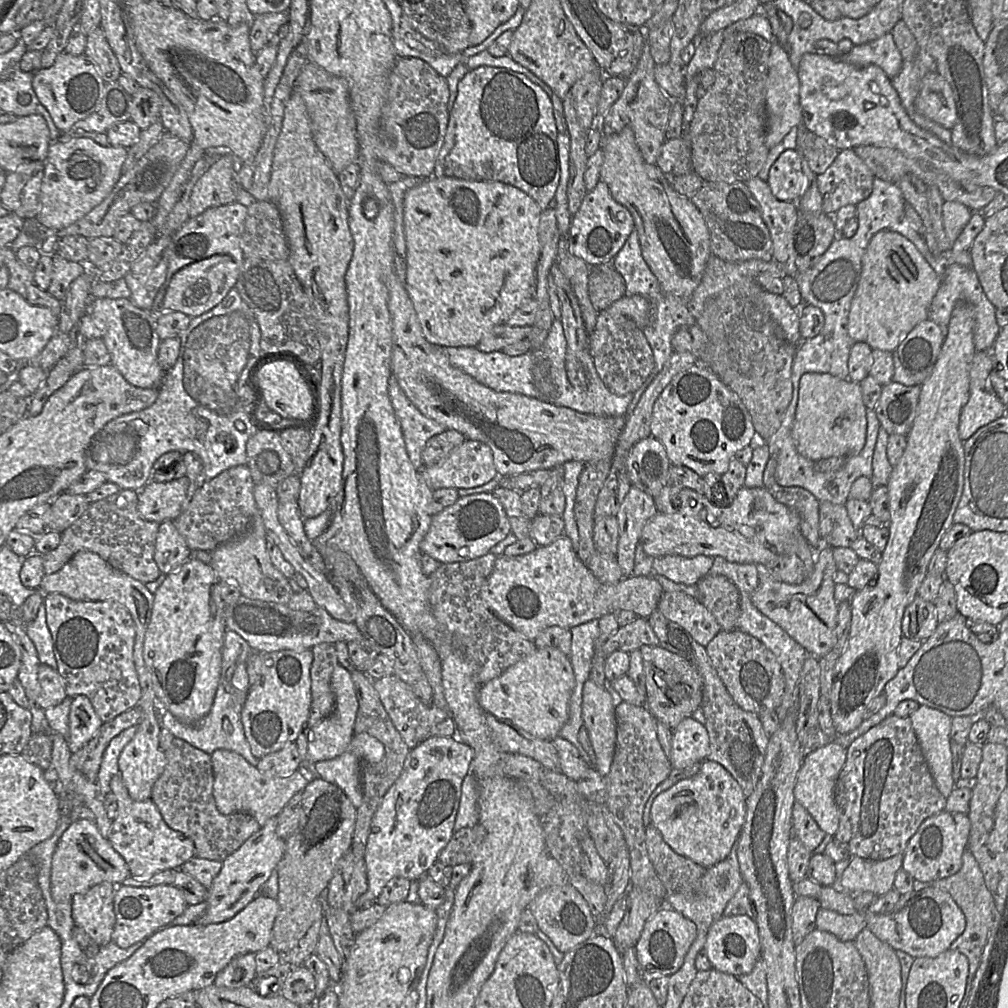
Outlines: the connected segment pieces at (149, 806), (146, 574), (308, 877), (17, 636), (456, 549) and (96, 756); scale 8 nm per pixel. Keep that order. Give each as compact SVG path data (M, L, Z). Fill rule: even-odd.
M119 773L113 776L110 785L117 798L117 811L107 839L124 858L131 876L152 876L163 870L177 870L195 857L193 841L166 824L151 798L144 801L133 800Z
M121 489L102 500L90 503L86 511L61 533L59 545L43 555L45 575L59 571L79 551L98 554L113 568L146 584L162 574L154 560L155 542L159 523L143 519L138 510L137 492Z
M319 777L313 778L303 789L301 820L296 830L286 839L285 851L276 871L278 873L278 894L276 900L279 911L274 921L269 947L280 955L286 954L301 930L313 903L318 899L334 876L336 867L352 844L357 808L336 784Z
M20 607L12 609L10 621L2 623L9 626L9 631L19 648L20 665L16 678L22 684L31 705L35 705L40 693L38 669L41 663L36 648L25 631L25 623L20 617Z
M492 492L470 494L459 497L454 504L432 517L420 549L441 564L463 562L489 553L510 532L505 509Z
M134 707L103 723L89 742L71 754L71 765L89 781L95 782L104 751L110 741L129 727L137 726L141 719L141 709Z

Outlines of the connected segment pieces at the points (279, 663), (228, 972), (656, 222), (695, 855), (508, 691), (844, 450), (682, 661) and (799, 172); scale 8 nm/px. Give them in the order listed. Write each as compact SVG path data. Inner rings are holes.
M311 649L253 652L247 660L249 691L241 723L254 757L260 759L295 742L303 730L312 704Z
M245 953L234 957L222 969L214 984L218 987L238 988L251 985L256 974L256 953Z
M631 128L603 136L601 148L604 161L600 171L600 181L604 182L616 202L631 213L635 230L638 232L643 259L657 278L662 298L675 296L688 298L700 283L707 261L711 254L710 235L704 218L690 198L679 194L671 184L671 178L655 164L647 163L635 141Z
M706 759L701 762L697 774L678 781L654 799L649 810L649 822L673 851L709 868L725 860L734 843L739 840L746 819L746 800L741 786L733 776L721 764Z
M556 647L536 648L500 676L481 684L478 701L485 713L530 736L553 740L568 719L574 685L575 674L569 655Z
M805 373L800 378L792 437L801 455L813 461L850 457L863 449L866 435L867 408L860 383L828 373Z
M643 646L641 654L644 664L646 697L644 706L654 718L671 729L700 707L702 702L703 679L697 669L685 658L662 647Z
M797 149L783 151L771 166L766 181L777 199L796 202L810 184L802 169L800 151Z

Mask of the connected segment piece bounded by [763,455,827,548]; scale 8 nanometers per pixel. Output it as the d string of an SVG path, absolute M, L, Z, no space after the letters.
M770 455L763 474L763 488L767 489L776 501L798 512L801 517L801 532L813 548L827 545L819 534L820 502L811 492L802 487L785 487L777 484L776 466L776 458Z

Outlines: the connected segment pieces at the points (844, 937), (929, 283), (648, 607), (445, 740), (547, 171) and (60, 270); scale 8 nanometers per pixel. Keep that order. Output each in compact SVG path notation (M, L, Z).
M820 908L816 916L816 929L829 932L841 941L853 941L866 926L866 919L859 913L844 915Z
M881 230L870 240L862 256L862 272L857 290L851 302L848 317L848 333L856 342L865 342L873 350L894 353L909 332L921 321L928 319L933 297L941 284L941 273L921 254L906 237L891 230Z
M564 533L546 546L517 556L498 556L482 586L481 597L487 607L525 638L534 639L547 627L570 629L620 610L633 611L648 618L657 611L664 593L654 576L633 576L618 584L601 583L580 560L571 539Z
M456 734L451 737L434 736L410 749L402 773L395 784L386 792L374 813L365 847L365 863L368 889L356 902L356 909L376 903L384 886L395 877L418 881L427 875L428 869L437 862L441 850L454 834L454 822L461 797L464 778L470 773L474 752L470 746L459 741Z
M481 66L469 70L457 85L457 96L449 111L449 121L443 145L440 149L434 176L445 176L466 181L496 181L514 186L530 196L542 209L546 210L549 203L555 199L560 180L561 167L569 167L569 148L558 141L558 131L553 114L552 101L549 95L537 84L531 82L525 75L504 68Z
M57 253L51 255L53 260L53 274L47 291L59 301L63 302L71 284L88 269L88 264L68 261Z

